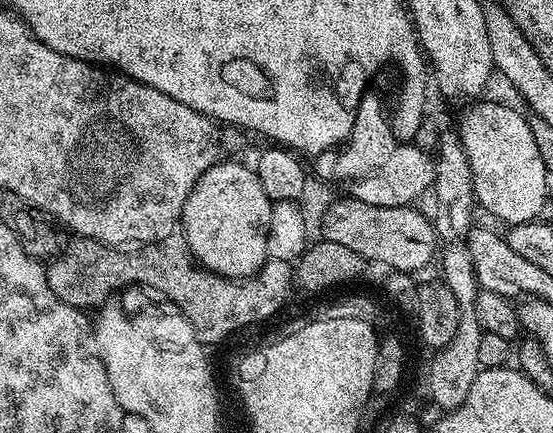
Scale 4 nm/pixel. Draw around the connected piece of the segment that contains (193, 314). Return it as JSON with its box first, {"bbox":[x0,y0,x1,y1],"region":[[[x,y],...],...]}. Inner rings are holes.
{"bbox":[45,230,295,346],"region":[[[177,230],[162,240],[140,245],[136,249],[137,256],[129,252],[132,251],[118,250],[97,240],[73,238],[69,249],[58,260],[48,261],[45,269],[47,282],[53,293],[67,302],[67,306],[82,310],[100,309],[112,297],[109,296],[112,292],[129,288],[132,284],[154,288],[177,307],[174,309],[185,317],[206,346],[227,339],[240,328],[249,328],[252,324],[271,319],[288,302],[295,289],[295,268],[287,261],[268,259],[254,276],[245,276],[239,281],[214,276],[198,264],[184,235]]]}

